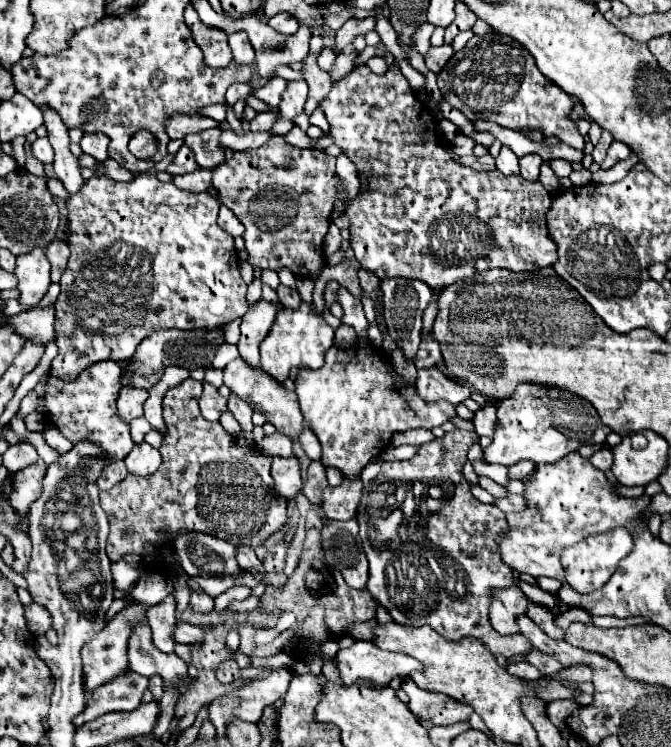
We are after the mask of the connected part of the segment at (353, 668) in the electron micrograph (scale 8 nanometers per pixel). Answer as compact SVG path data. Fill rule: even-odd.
M354 641L348 649L338 649L336 667L344 685L358 679L372 681L374 685L388 685L392 677L420 671L420 663L414 657L376 649L370 641Z

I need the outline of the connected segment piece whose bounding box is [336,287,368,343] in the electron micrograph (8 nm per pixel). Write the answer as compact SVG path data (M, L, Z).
M340 287L338 289L336 301L342 307L342 323L352 325L356 329L356 333L360 335L360 341L366 343L366 327L368 327L368 321L364 317L362 301L358 297L354 297L346 287Z

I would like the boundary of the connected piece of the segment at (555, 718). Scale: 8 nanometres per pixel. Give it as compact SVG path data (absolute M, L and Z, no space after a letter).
M556 700L547 705L546 713L550 721L559 729L566 728L566 719L579 705L571 700Z

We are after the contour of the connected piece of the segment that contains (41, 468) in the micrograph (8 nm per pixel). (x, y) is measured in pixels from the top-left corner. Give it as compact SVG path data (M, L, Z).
M40 459L40 465L36 465L36 469L24 469L24 473L14 475L14 493L10 497L12 507L16 507L20 513L28 515L32 501L36 501L36 497L40 497L44 473L46 473L46 465Z

